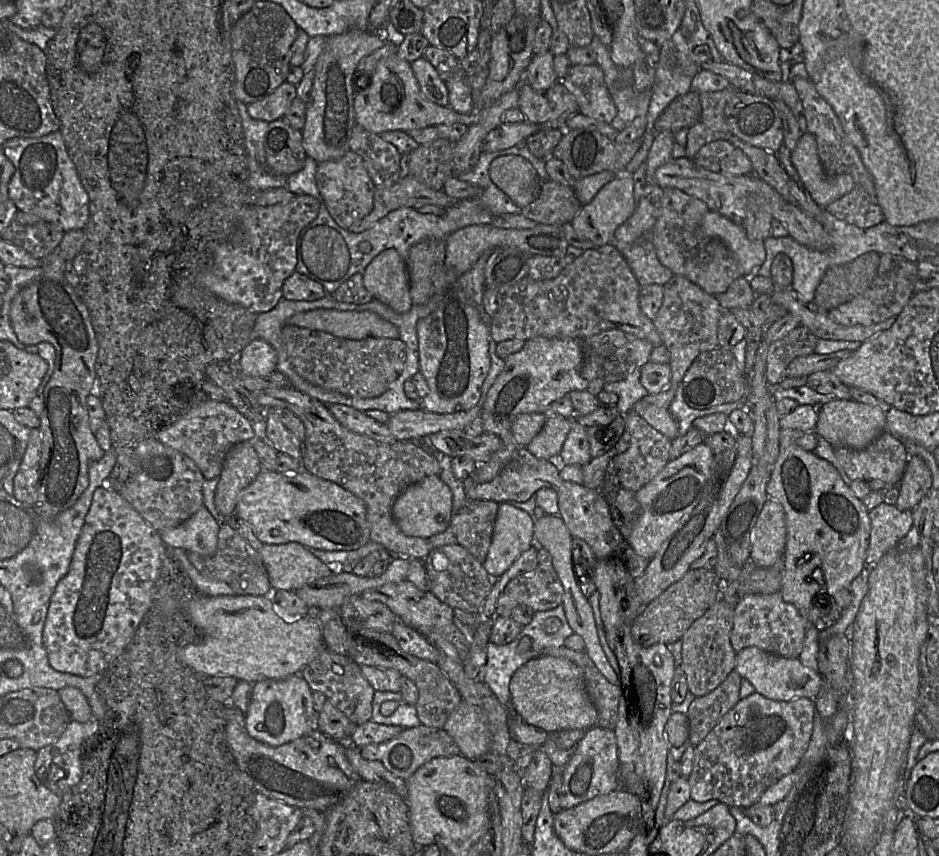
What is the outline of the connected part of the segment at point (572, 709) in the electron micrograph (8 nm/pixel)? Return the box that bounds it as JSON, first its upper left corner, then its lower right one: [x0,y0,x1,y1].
[509,654,597,733]

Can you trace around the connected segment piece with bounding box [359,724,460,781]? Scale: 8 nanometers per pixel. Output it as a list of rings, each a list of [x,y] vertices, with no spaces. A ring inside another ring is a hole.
[[[423,724],[412,728],[405,728],[396,737],[386,742],[368,744],[360,747],[359,750],[364,759],[380,761],[389,772],[405,781],[408,780],[419,767],[434,758],[460,754],[458,745],[446,731]]]

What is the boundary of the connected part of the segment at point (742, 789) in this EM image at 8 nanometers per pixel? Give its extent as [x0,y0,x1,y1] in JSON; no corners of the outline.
[688,691,815,808]

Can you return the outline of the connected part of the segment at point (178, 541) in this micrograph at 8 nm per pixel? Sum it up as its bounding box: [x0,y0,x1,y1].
[159,505,220,557]

